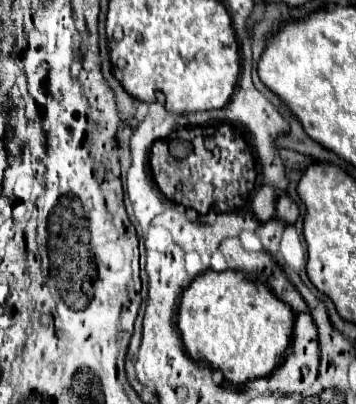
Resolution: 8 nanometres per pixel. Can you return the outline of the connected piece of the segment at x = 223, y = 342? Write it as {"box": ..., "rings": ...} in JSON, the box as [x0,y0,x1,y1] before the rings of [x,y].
{"box":[178,269,294,385],"rings":[[[210,269],[198,275],[182,293],[178,307],[178,331],[190,359],[194,359],[196,363],[206,363],[216,371],[222,371],[224,379],[232,385],[242,385],[246,381],[268,377],[274,367],[284,361],[294,321],[294,311],[286,303],[278,301],[264,283],[258,283],[250,279],[250,275],[238,271],[216,273]]]}

